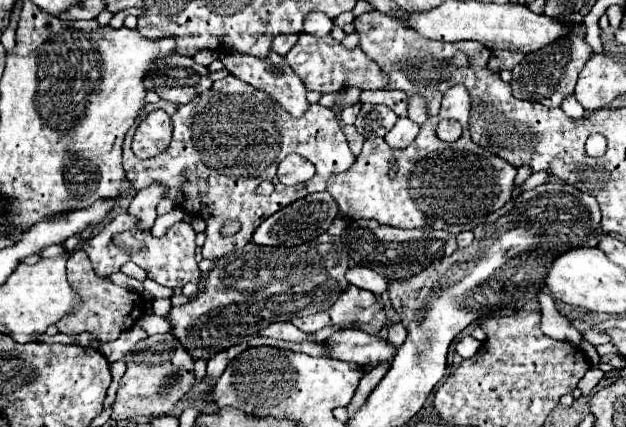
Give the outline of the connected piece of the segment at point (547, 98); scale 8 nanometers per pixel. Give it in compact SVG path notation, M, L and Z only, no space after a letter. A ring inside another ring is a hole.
M577 24L571 28L571 32L563 38L559 38L555 44L549 44L537 52L531 52L525 56L521 64L513 68L513 94L521 100L541 102L545 106L561 106L561 102L573 94L577 76L585 62L591 58L593 48L585 42L585 24Z

